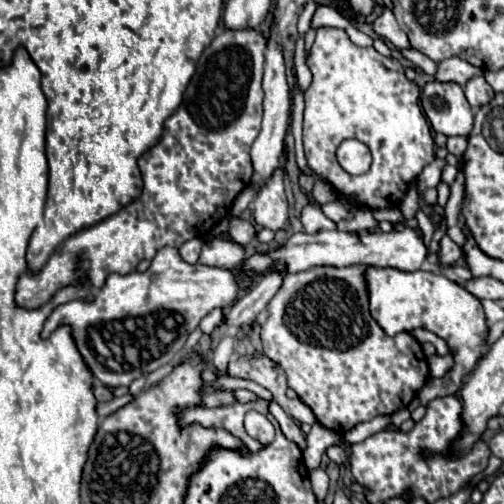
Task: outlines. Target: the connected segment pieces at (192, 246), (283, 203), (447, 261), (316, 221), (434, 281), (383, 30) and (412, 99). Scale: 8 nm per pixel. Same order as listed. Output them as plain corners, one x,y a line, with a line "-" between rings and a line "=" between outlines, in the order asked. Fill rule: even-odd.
192,238
188,242
184,242
184,246
180,246
180,256
186,260
186,262
198,262
198,256
200,256
200,250
202,250
202,244
204,240
202,238
=
284,156
280,160
280,168
272,174
272,178
254,198
254,220
260,226
270,228
272,232
284,230
290,222
290,208
284,194
282,170
284,170
=
444,236
440,240
440,254
438,254
438,258
440,258
440,262
444,266
452,266
454,262
458,262
462,258
462,250
448,236
=
306,204
302,208
302,216
300,216
302,224
304,224
304,230
308,234
314,234
314,232
320,232
320,230
336,230
336,224
332,220
328,220
320,208
312,206
312,204
=
368,268
364,272
364,278
366,278
370,314
388,336
424,328
444,338
450,350
456,354
454,368
444,376
444,384
436,384
436,380
432,380
428,386
424,386
418,392
420,404
426,406
430,400
438,396
454,394
462,386
464,376
468,376
474,370
478,358
486,348
484,342
486,316
480,306
480,300
472,298
472,294
464,286
448,280
446,276
424,272
424,270
404,272
396,268
380,268
380,270
=
386,8
386,10
382,12
382,16
378,16
378,18
374,20
372,28
374,28
374,32
376,32
378,36
386,38
392,46
396,46
396,48
400,48
400,50
410,48
408,36
406,36
406,32
400,30
400,26
398,26
398,22
396,22
396,18
394,18
394,14
392,14
390,8
=
318,28
316,40
306,54
306,64
312,72
312,84
304,92
304,152
308,168
316,176
300,176
300,186
312,190
318,178
324,178
340,196
352,196
350,200
358,208
368,210
384,210
384,208
398,208
410,184
418,178
424,166
428,166
434,156
434,140
430,134
430,126
420,112
418,96
420,88
416,82
404,76
404,68
396,58
388,58
378,54
372,46
360,48
352,44
346,30
340,28
-
356,138
370,146
372,152
372,166
362,176
350,176
336,160
336,148
342,140

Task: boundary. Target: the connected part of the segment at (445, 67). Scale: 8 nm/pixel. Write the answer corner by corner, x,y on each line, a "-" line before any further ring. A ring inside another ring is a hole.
448,58
444,62
438,64
438,72
436,72
436,80
440,82
456,82
460,86
464,86
470,78
484,74
482,68
472,66
460,58

